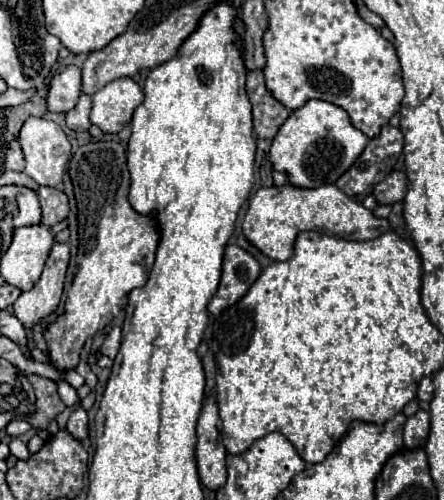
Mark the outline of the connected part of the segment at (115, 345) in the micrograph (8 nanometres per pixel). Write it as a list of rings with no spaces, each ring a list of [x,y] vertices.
[[[113,326],[111,332],[107,334],[103,346],[101,346],[101,352],[109,358],[115,358],[117,352],[119,352],[119,346],[121,346],[121,328],[119,326]]]

